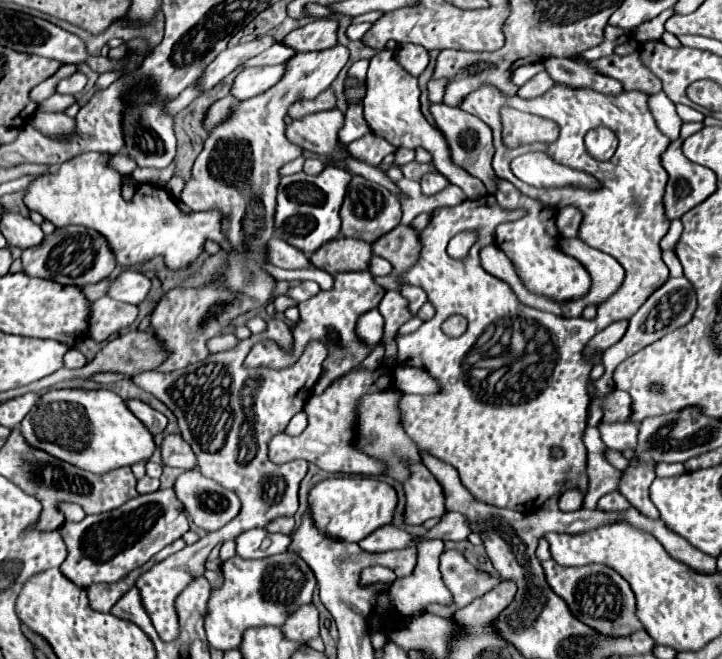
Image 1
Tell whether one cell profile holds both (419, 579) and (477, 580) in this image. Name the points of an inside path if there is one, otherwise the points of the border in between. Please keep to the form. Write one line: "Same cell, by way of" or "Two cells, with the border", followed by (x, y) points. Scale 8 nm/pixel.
Two cells, with the border (422, 612), (425, 607), (432, 604), (444, 606), (453, 604), (453, 594), (444, 584), (439, 569), (439, 557), (445, 551)

